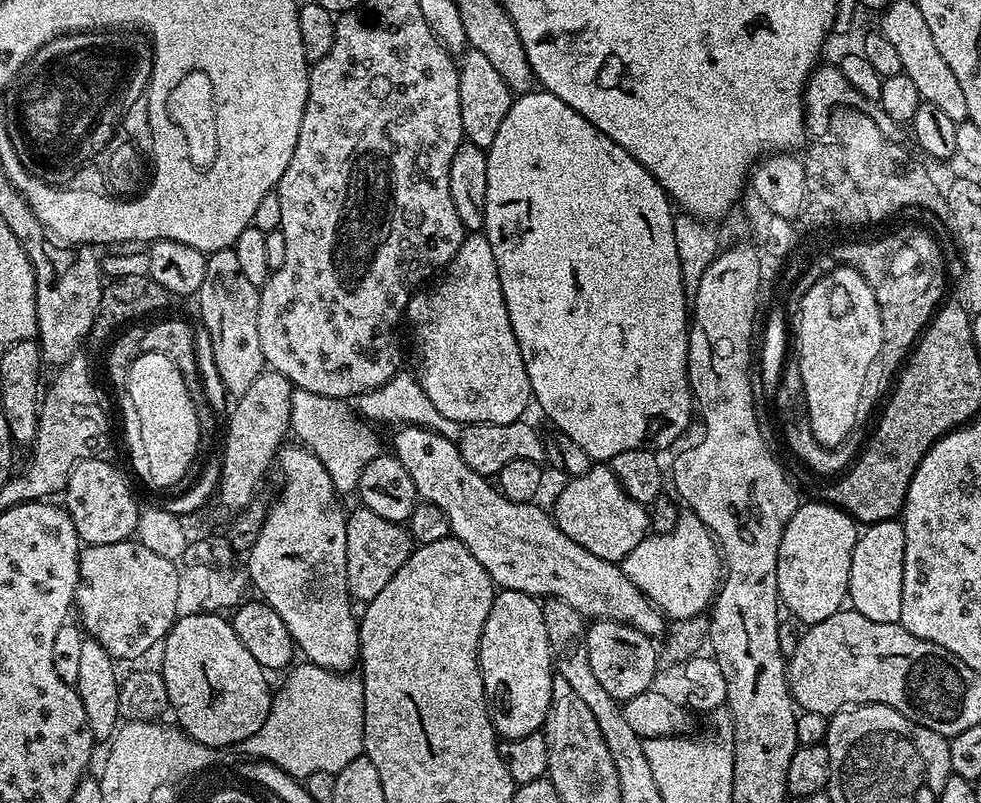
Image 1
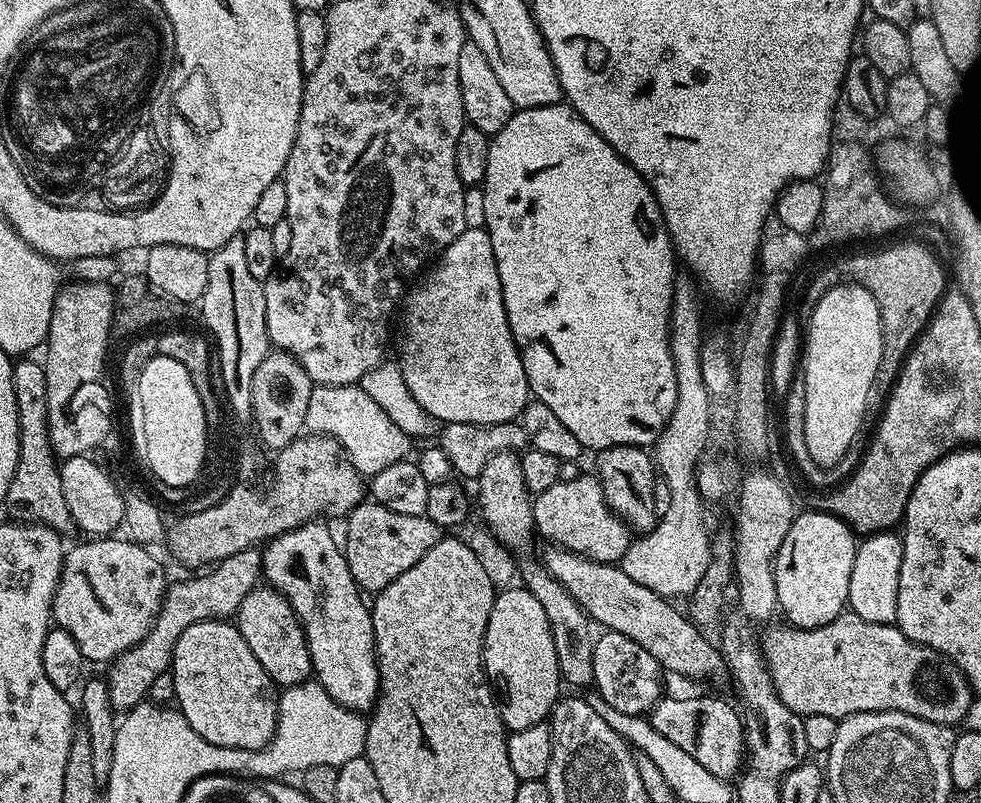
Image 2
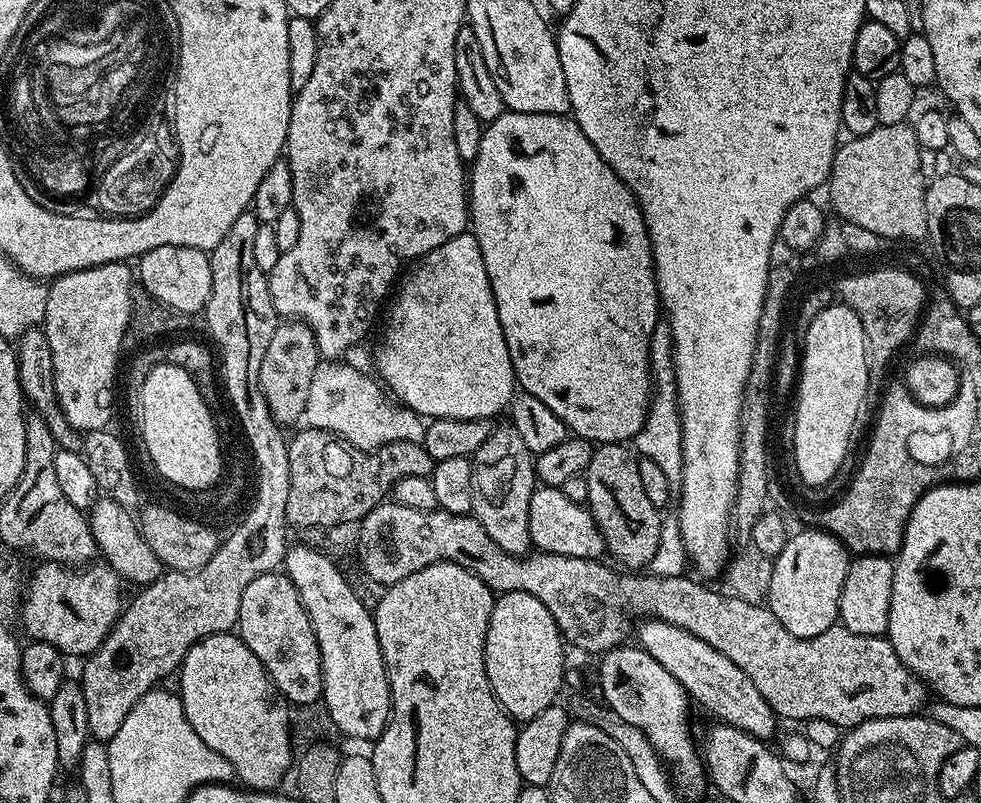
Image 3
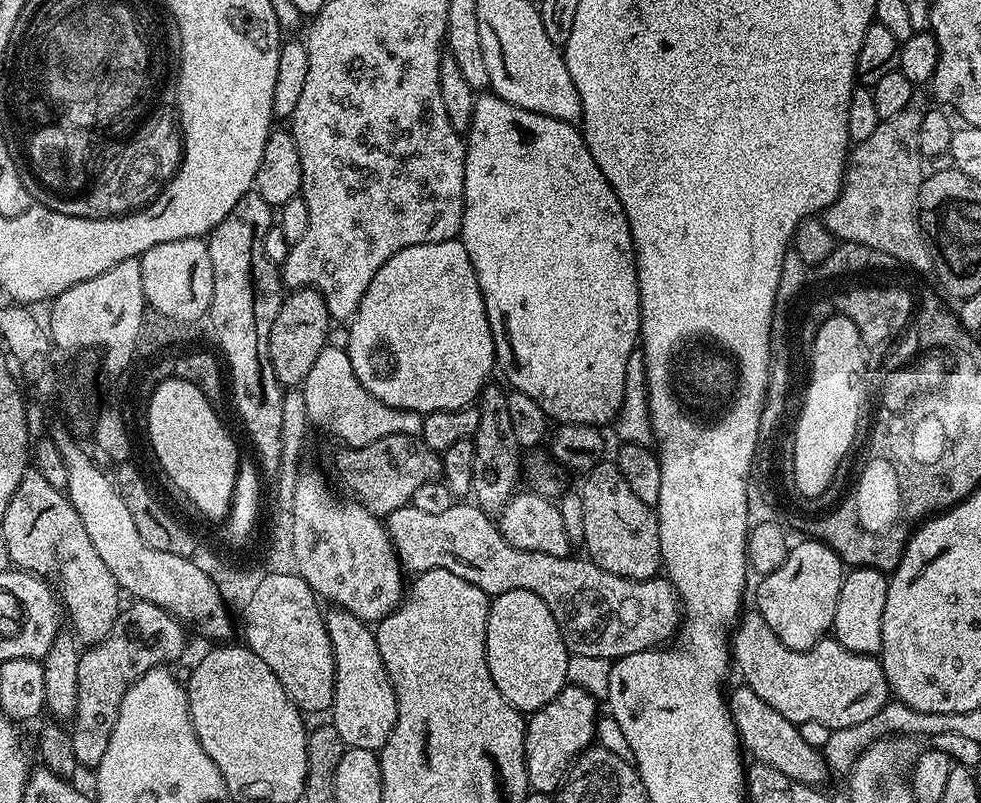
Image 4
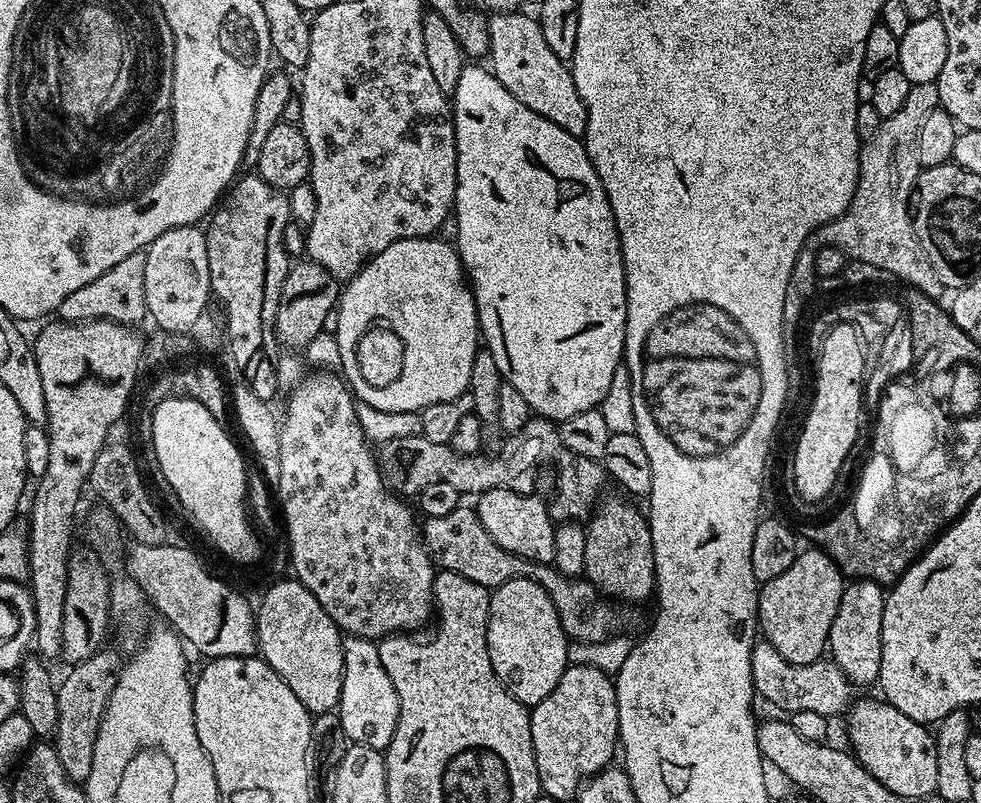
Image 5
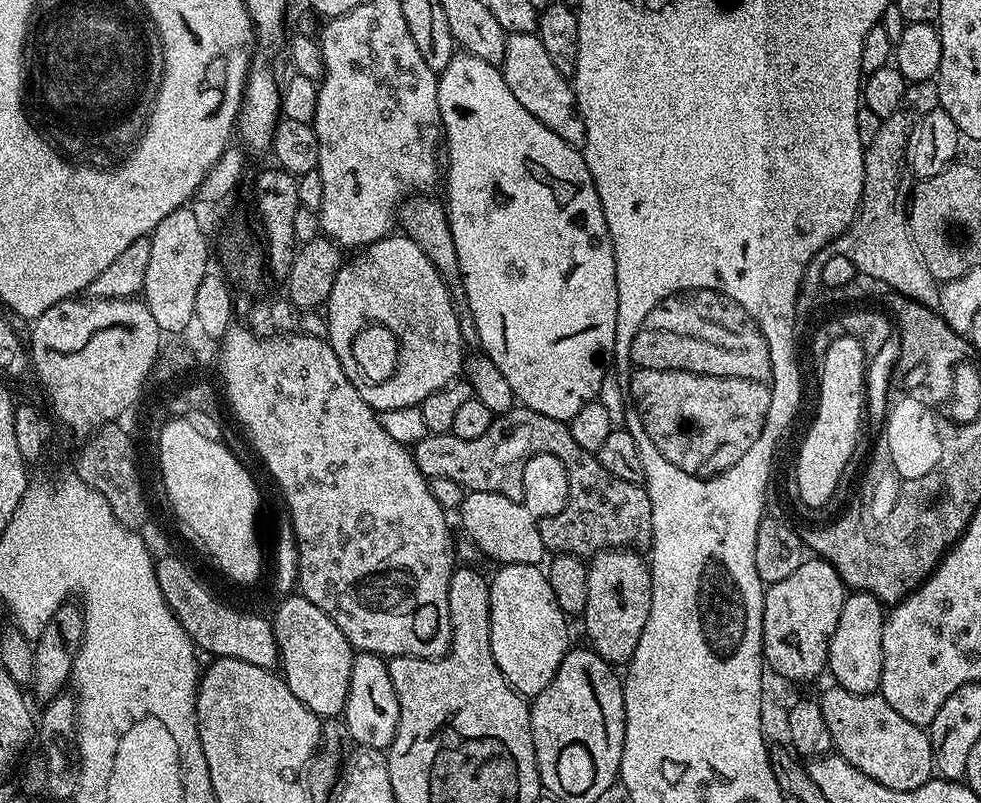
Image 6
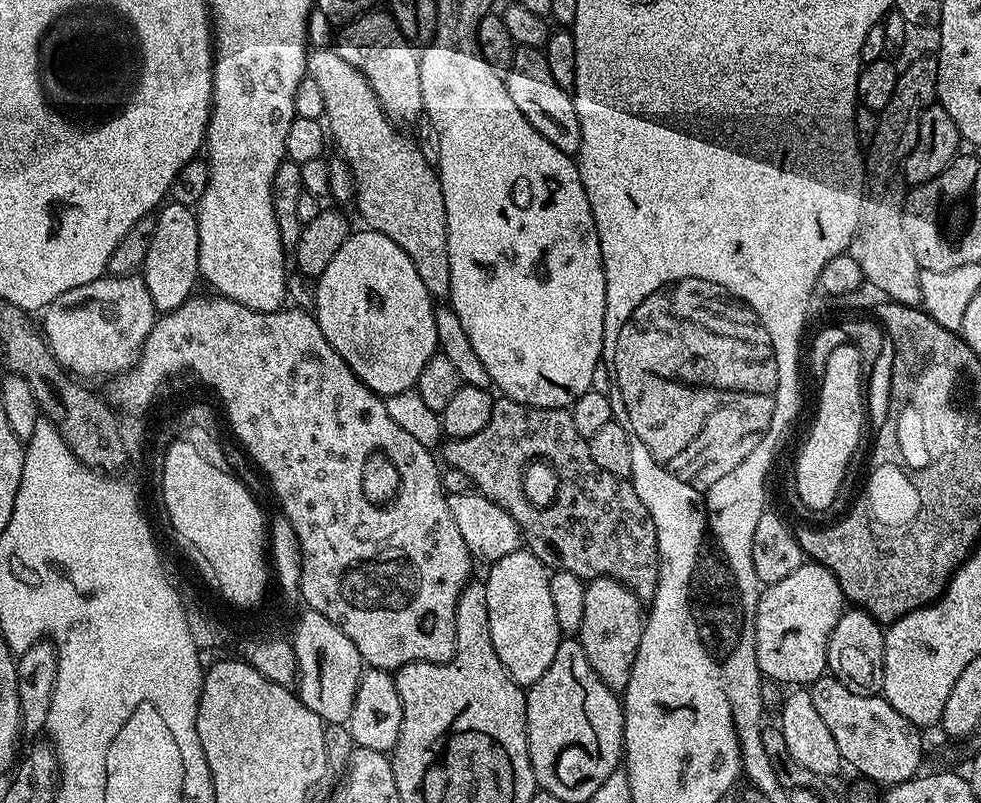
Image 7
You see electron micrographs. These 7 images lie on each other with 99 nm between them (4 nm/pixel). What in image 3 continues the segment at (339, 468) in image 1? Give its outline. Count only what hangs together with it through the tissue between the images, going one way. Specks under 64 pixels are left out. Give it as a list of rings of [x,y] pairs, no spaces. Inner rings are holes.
[[[321,362],[314,370],[314,382],[310,382],[310,398],[306,398],[303,419],[307,427],[331,432],[333,437],[364,452],[390,442],[423,444],[425,417],[401,404],[385,391],[379,379],[372,378],[343,362]]]

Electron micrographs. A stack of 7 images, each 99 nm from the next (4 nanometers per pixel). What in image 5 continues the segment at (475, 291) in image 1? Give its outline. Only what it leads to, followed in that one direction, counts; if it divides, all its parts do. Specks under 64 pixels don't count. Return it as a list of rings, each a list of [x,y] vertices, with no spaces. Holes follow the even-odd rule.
[[[419,236],[406,238],[386,246],[379,254],[372,257],[363,268],[359,268],[342,288],[338,303],[334,309],[334,348],[338,353],[338,364],[344,367],[343,379],[354,393],[355,399],[362,404],[374,406],[374,410],[387,412],[423,412],[426,406],[434,406],[434,402],[450,402],[454,398],[465,395],[469,391],[471,370],[478,351],[478,341],[481,339],[480,319],[476,313],[476,299],[472,297],[471,287],[466,279],[460,254],[451,243],[440,238]]]

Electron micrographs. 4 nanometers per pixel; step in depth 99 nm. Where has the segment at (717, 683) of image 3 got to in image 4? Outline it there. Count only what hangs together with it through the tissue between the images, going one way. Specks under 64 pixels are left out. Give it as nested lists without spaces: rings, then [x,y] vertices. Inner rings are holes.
[[[747,686],[731,689],[728,696],[728,708],[732,712],[732,721],[736,723],[736,732],[740,735],[740,743],[756,755],[755,759],[762,764],[781,771],[792,780],[808,785],[819,785],[819,780],[829,779],[828,764],[824,761],[824,753],[821,749],[802,742],[802,734],[799,727],[792,724],[774,706],[762,702],[758,694]]]

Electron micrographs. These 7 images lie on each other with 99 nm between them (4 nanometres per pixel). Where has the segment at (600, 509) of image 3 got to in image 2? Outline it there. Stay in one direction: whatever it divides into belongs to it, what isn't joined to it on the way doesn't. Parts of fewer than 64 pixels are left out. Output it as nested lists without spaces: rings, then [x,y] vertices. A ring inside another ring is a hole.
[[[614,446],[605,448],[596,460],[595,475],[600,481],[606,502],[613,514],[620,517],[633,533],[643,534],[656,527],[658,517],[652,505],[652,491],[658,480],[654,460],[643,447]]]

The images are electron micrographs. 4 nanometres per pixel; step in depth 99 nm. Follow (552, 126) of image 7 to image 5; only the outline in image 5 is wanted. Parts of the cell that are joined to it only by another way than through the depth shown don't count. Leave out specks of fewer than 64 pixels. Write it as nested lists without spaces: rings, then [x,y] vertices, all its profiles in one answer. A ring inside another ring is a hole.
[[[520,10],[497,12],[489,19],[490,61],[492,60],[490,71],[496,75],[498,82],[502,82],[502,86],[506,86],[506,90],[510,90],[510,94],[514,94],[514,98],[518,98],[518,102],[522,102],[522,106],[526,106],[534,114],[542,114],[542,118],[550,118],[550,122],[554,122],[554,126],[562,126],[566,134],[583,137],[588,125],[588,111],[574,86],[571,67],[560,60],[554,50],[550,50],[546,38],[542,38],[539,19],[535,15],[523,16],[522,13]]]

